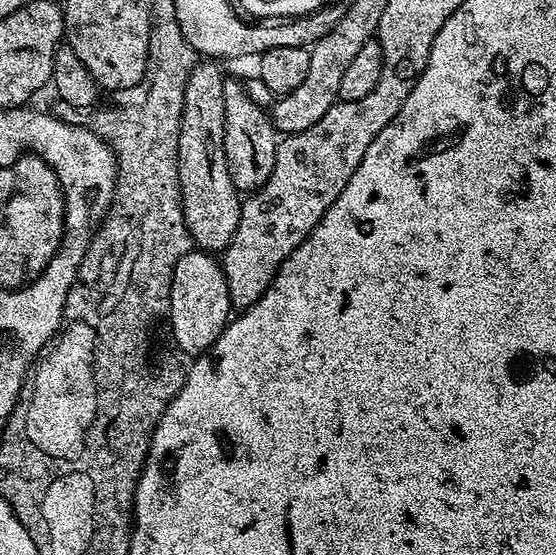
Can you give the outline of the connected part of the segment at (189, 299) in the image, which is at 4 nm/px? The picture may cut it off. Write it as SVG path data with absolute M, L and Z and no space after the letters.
M194 248L175 264L171 279L167 318L173 341L185 353L200 355L207 352L221 337L231 320L231 295L227 291L225 266L212 252Z

